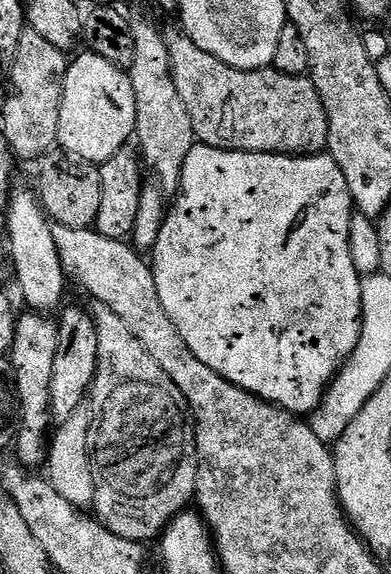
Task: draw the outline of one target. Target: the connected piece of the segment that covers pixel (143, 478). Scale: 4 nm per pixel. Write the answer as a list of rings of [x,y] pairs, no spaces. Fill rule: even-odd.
[[[98,304],[96,308],[91,316],[97,328],[97,376],[91,386],[93,421],[91,417],[87,425],[91,479],[95,489],[91,509],[96,520],[115,535],[128,541],[148,543],[152,537],[153,540],[160,538],[165,526],[195,497],[197,463],[187,440],[187,417],[175,383],[171,383],[167,371],[151,359],[143,343],[131,335],[127,323],[106,305]]]

